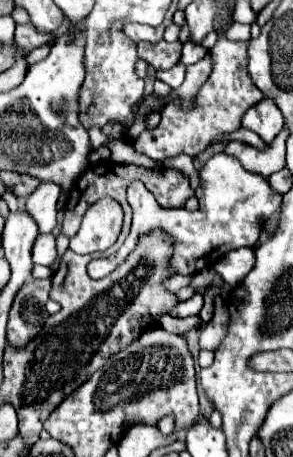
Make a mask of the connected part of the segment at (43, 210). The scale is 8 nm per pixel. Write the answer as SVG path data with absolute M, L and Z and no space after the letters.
M42 181L26 201L28 213L34 217L40 233L44 235L52 233L52 229L56 227L56 203L60 193L62 189L58 185L54 185L52 181Z

